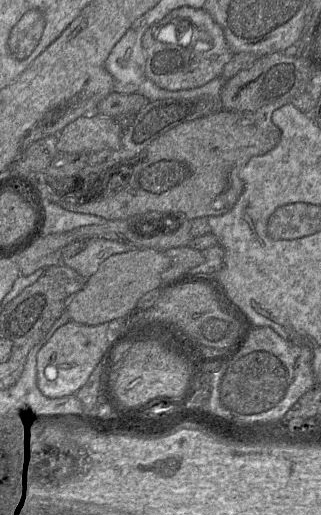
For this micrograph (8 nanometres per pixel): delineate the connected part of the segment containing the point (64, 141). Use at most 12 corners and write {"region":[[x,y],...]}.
{"region":[[81,116],[58,136],[59,153],[121,146],[118,120]]}

